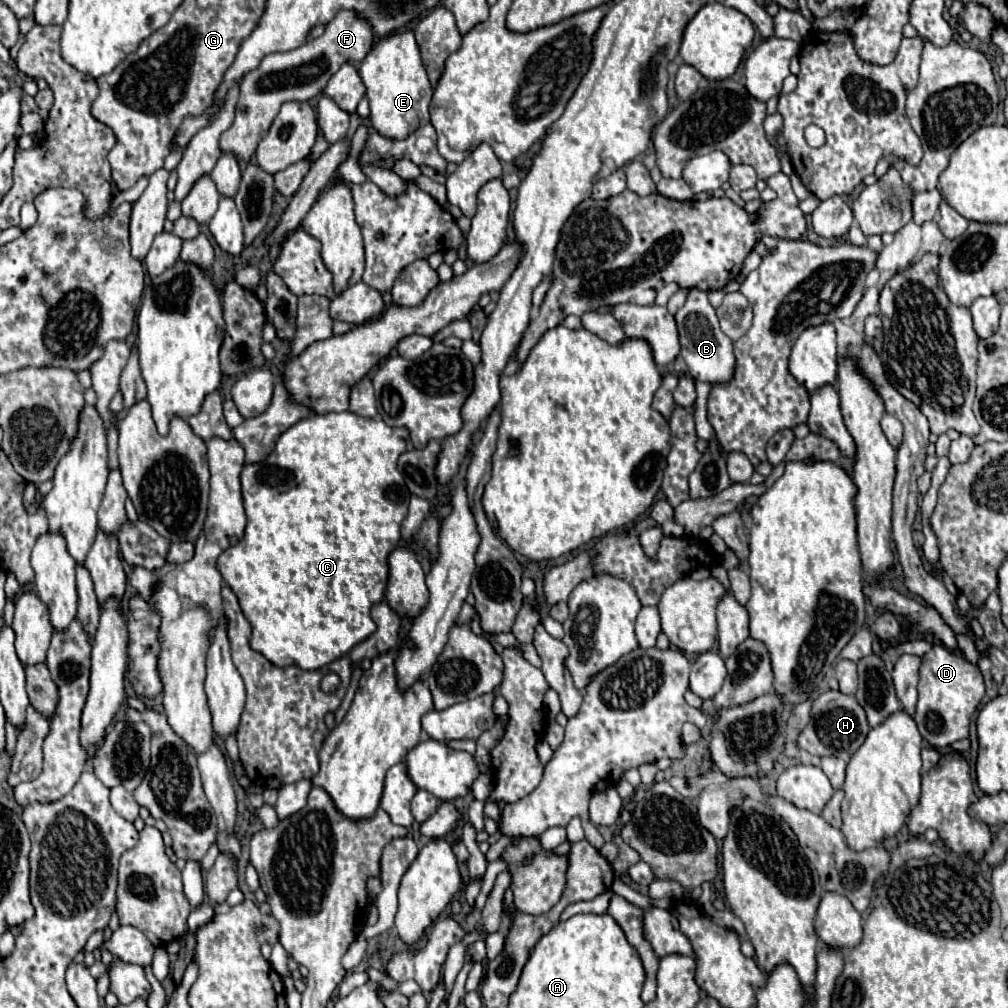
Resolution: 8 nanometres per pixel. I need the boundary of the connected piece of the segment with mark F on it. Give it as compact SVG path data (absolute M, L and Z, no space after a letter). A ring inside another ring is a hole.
M340 11L328 25L322 37L310 39L306 45L286 51L266 55L256 71L250 71L240 83L240 97L236 103L236 117L228 131L220 135L220 151L232 153L238 161L250 161L254 147L270 129L278 107L286 101L310 101L320 95L328 79L340 69L346 61L362 61L372 49L374 37L370 25L364 19L358 19L354 11ZM302 69L302 71L298 71ZM308 69L308 71L304 71Z

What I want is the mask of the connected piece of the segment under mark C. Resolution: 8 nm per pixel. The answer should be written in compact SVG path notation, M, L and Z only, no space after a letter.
M342 411L342 413L326 413L326 415L310 415L296 425L292 425L288 431L284 431L274 447L274 453L266 457L262 463L246 465L242 469L242 497L244 497L244 507L246 507L246 531L244 537L234 545L228 547L218 559L216 559L216 569L224 577L224 581L230 585L234 595L240 601L244 617L252 625L252 639L250 647L258 653L262 653L268 661L272 661L278 667L288 667L288 665L298 665L300 669L312 671L320 669L326 663L332 663L346 655L354 645L366 641L374 631L376 623L370 617L372 605L380 603L384 599L386 591L386 581L388 581L388 555L400 545L400 525L406 517L408 511L408 501L410 501L410 491L404 483L404 477L400 475L396 461L398 457L406 451L406 441L400 435L404 429L388 427L384 421L368 419L354 415L352 411Z

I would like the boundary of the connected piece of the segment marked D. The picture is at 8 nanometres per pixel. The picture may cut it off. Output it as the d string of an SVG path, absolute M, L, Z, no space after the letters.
M934 645L922 657L920 683L918 683L918 703L914 721L922 737L932 747L948 747L954 741L966 739L970 731L970 719L978 703L984 697L984 679L978 665L968 663L960 653L948 651L942 645Z

